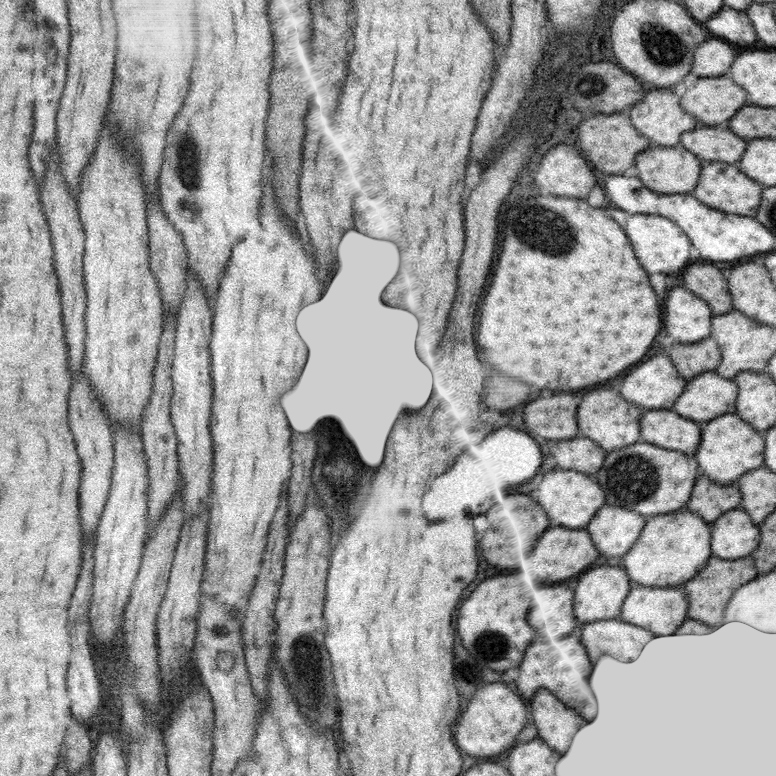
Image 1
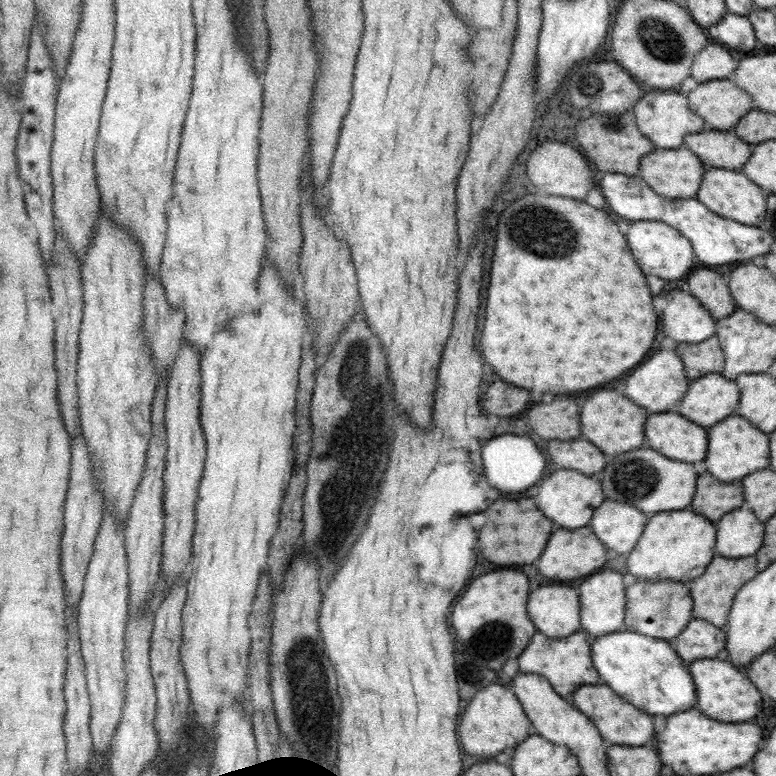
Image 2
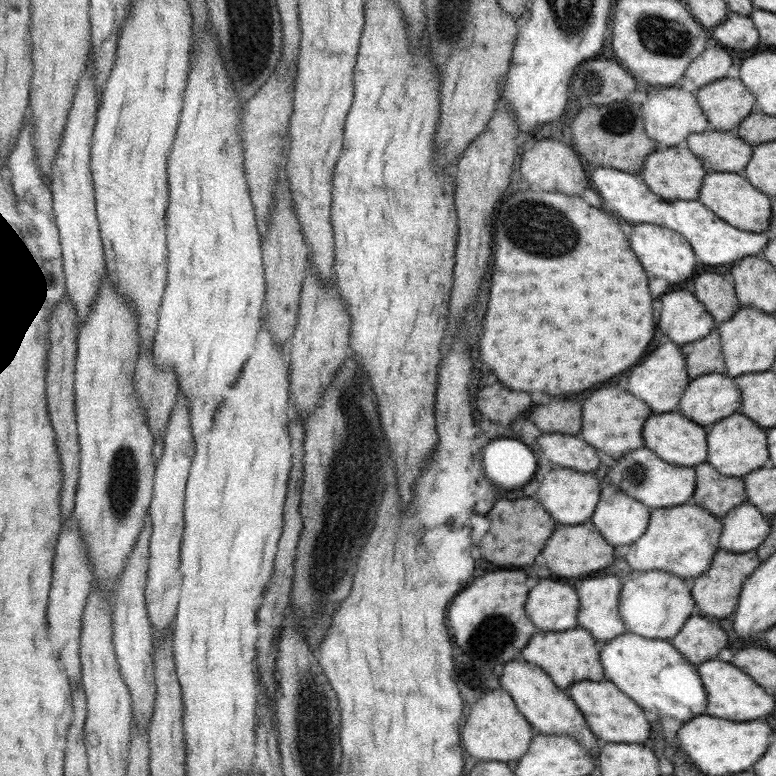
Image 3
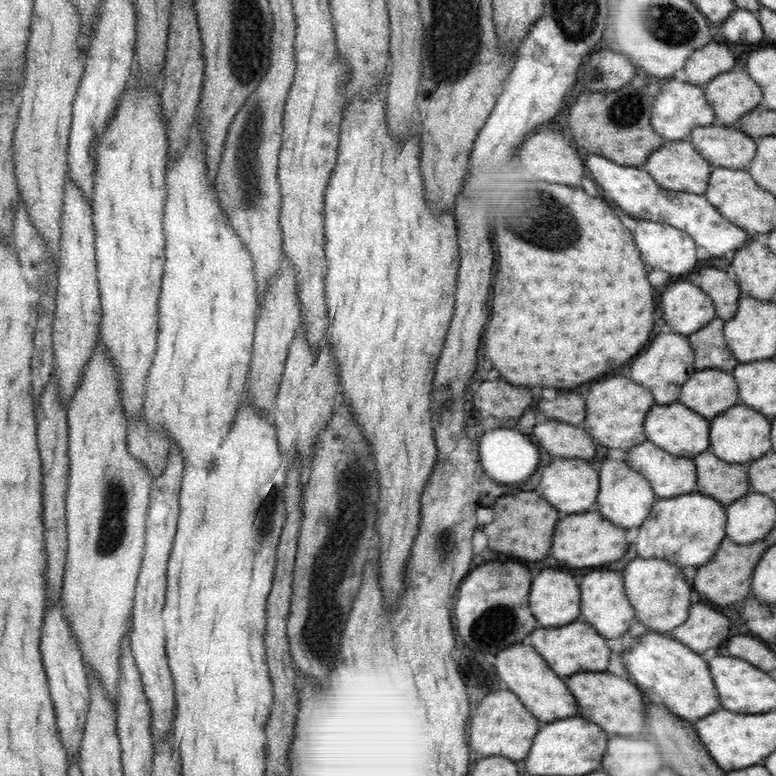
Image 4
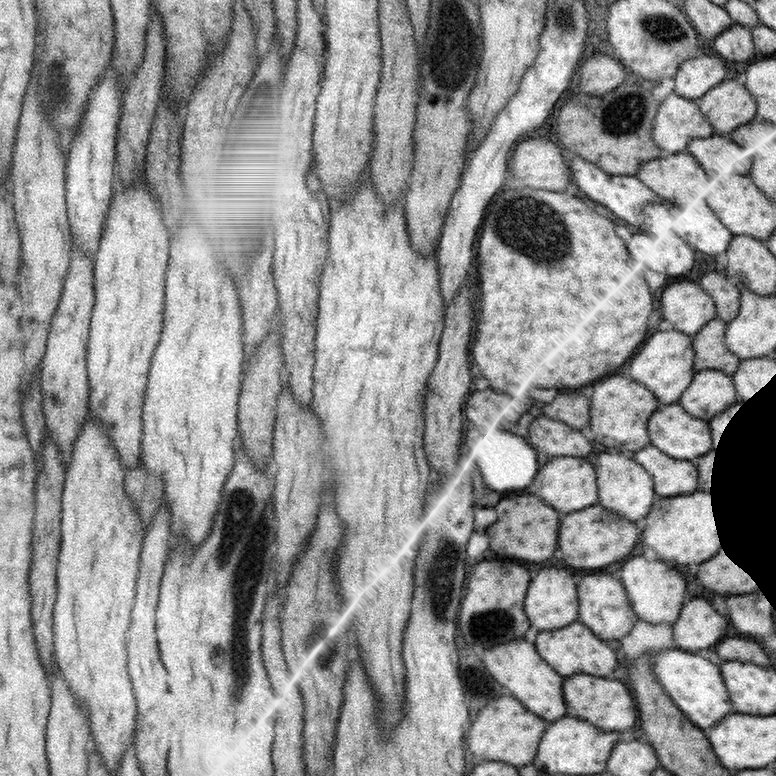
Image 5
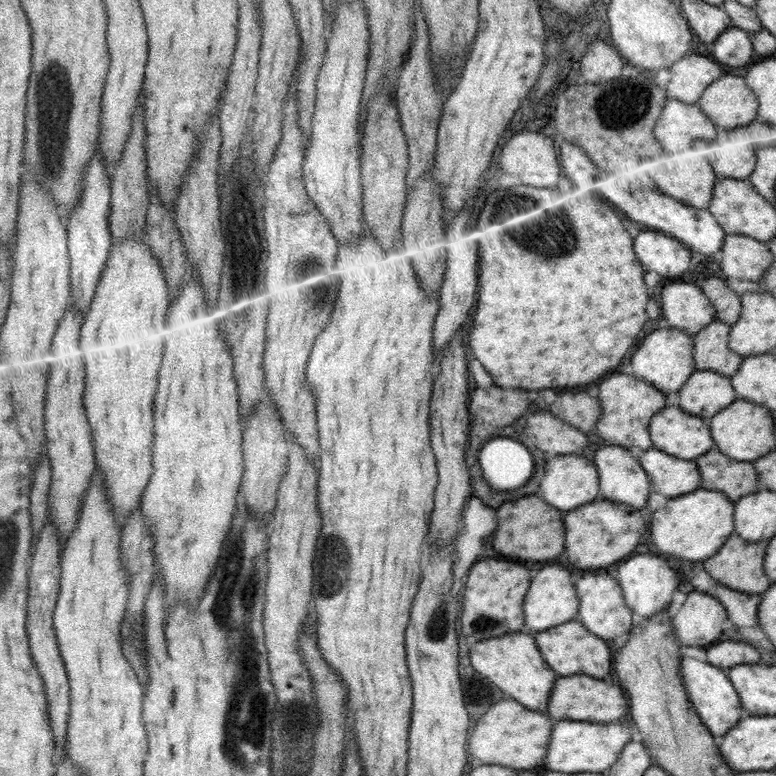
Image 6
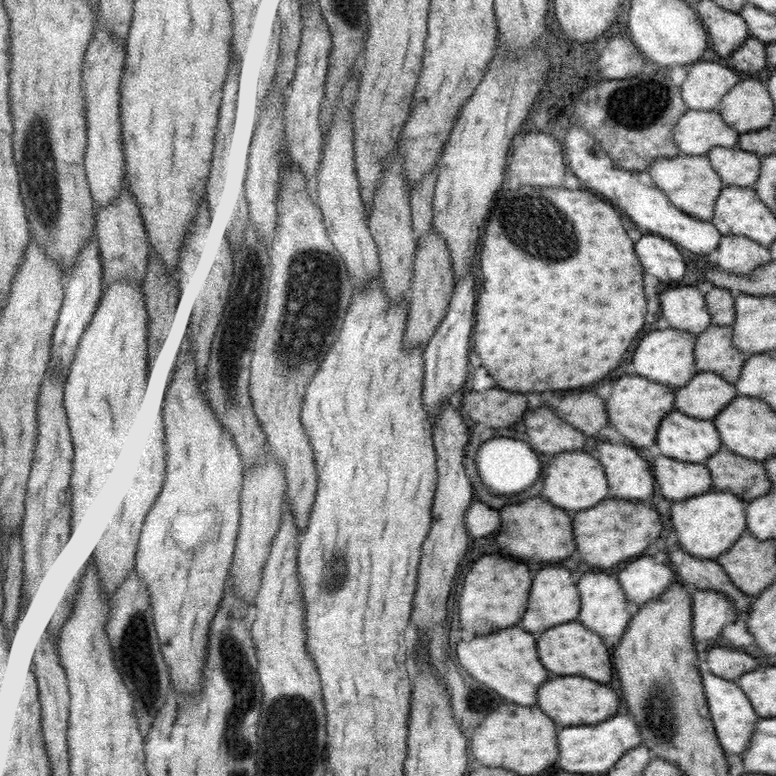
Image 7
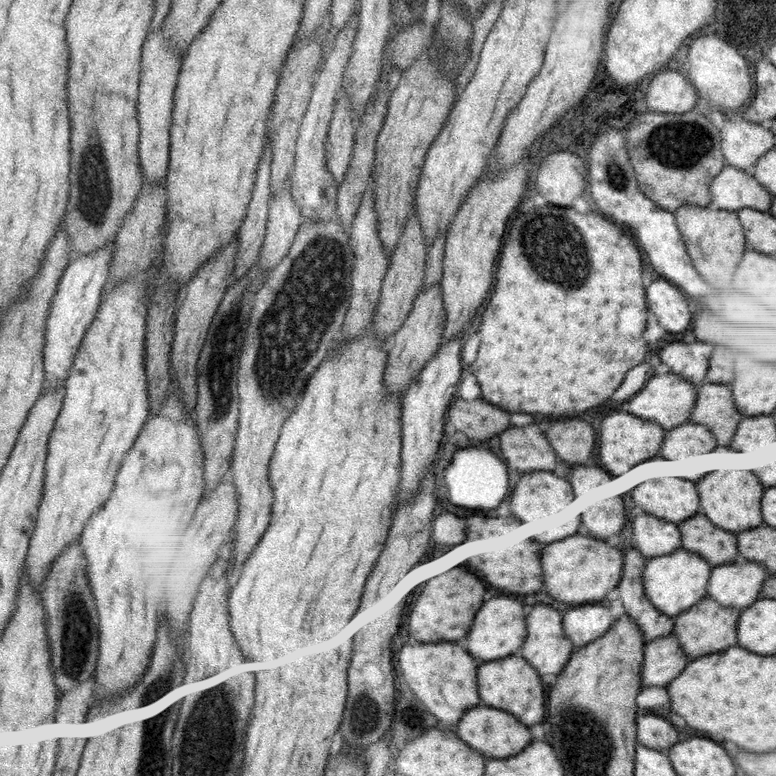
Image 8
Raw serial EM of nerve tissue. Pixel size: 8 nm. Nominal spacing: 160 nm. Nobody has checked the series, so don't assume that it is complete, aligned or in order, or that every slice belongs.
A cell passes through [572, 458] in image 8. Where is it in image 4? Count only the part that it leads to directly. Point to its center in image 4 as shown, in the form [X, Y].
[568, 408]

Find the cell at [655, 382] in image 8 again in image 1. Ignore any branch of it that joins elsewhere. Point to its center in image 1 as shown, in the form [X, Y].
[654, 383]

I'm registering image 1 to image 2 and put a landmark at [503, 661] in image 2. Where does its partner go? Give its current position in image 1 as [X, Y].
[505, 665]

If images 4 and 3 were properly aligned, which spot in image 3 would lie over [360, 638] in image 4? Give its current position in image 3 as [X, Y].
[357, 644]

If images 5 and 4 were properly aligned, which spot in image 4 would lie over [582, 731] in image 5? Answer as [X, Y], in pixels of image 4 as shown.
[582, 728]

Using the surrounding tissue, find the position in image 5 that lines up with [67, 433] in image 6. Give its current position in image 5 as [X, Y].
[60, 437]

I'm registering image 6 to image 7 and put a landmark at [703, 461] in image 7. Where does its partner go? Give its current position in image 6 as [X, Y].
[697, 456]

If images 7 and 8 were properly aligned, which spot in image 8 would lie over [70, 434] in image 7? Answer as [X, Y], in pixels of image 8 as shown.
[75, 373]

